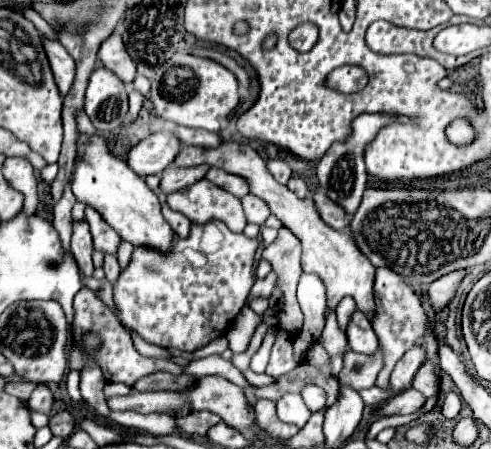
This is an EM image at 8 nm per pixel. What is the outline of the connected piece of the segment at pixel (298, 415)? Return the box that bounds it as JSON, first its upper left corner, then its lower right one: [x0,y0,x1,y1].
[276,393,312,429]

